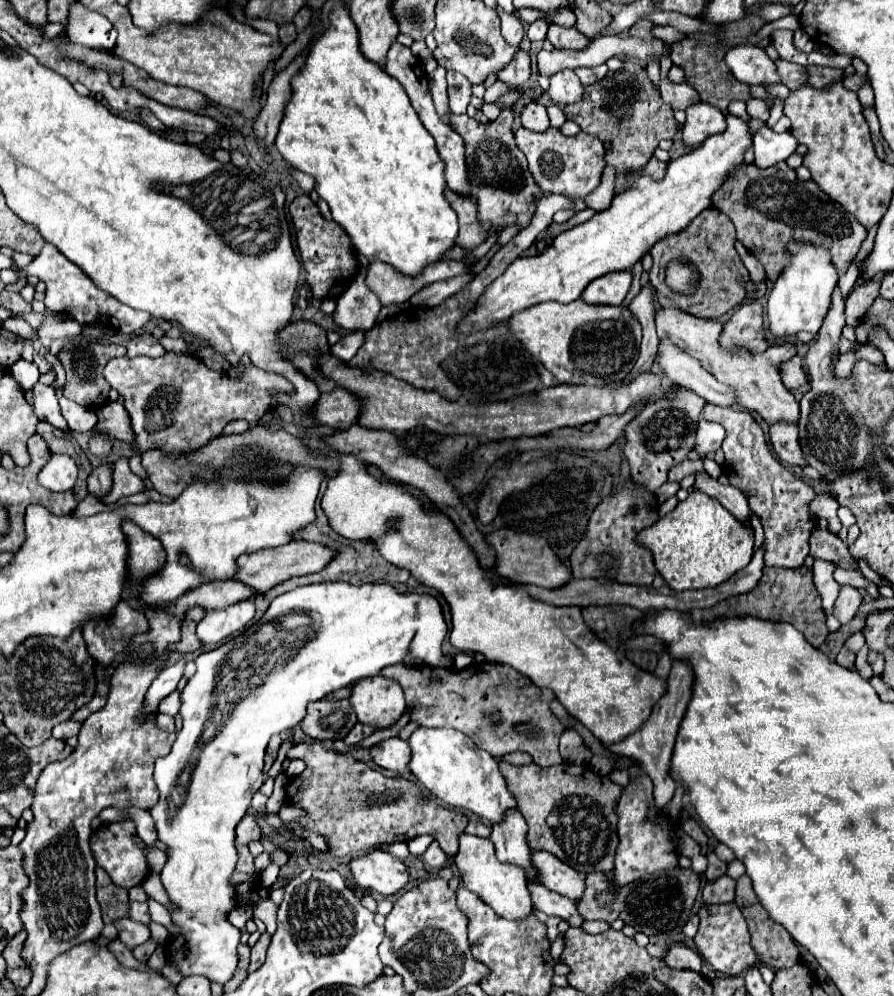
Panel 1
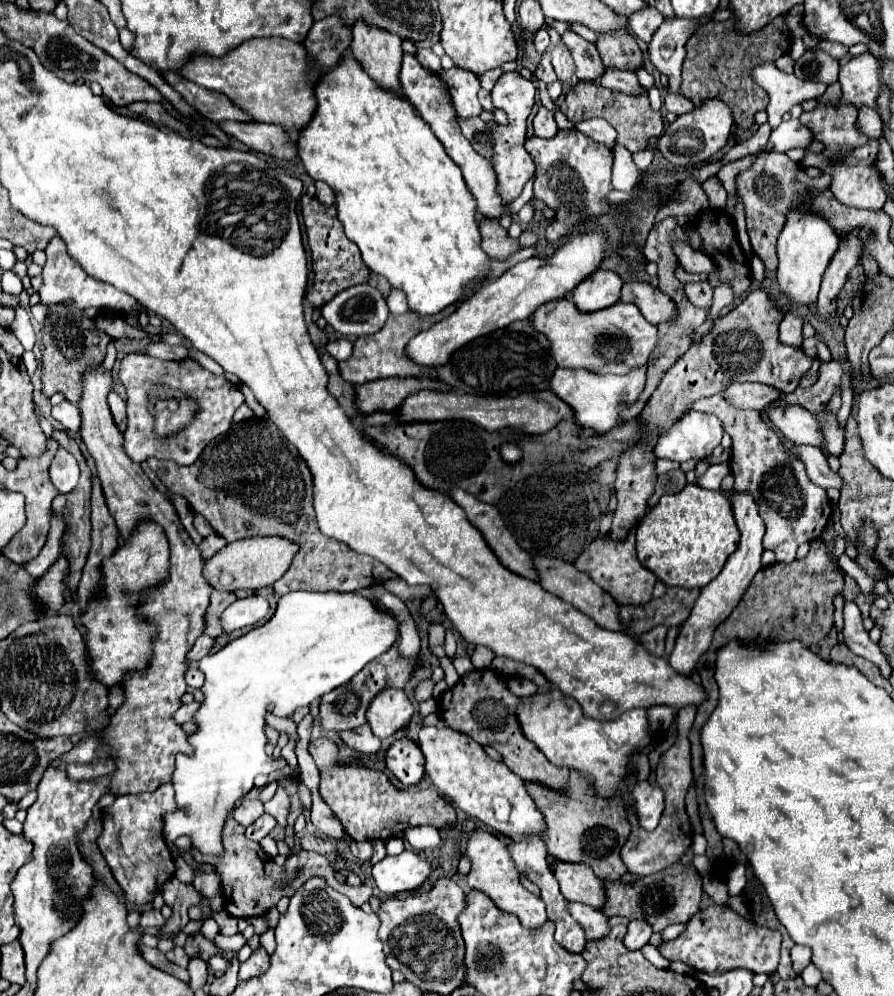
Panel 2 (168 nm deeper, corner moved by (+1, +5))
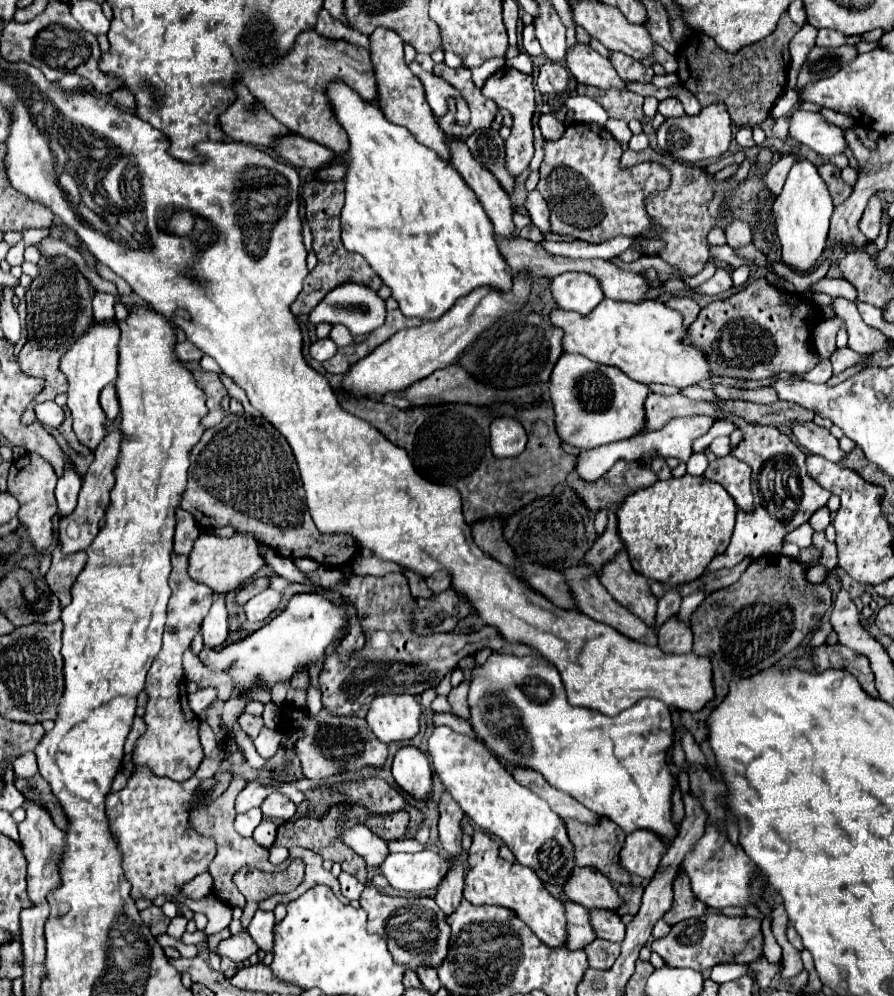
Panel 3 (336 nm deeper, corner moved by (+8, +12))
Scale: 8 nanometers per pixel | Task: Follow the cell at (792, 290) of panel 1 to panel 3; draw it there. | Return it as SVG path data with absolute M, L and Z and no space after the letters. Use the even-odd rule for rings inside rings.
M800 160L792 166L786 184L776 198L772 206L772 214L776 220L776 230L778 230L778 240L782 244L782 264L790 266L796 272L810 274L816 266L816 260L820 258L826 236L828 236L828 226L830 226L830 216L832 216L832 198L830 192L820 178L816 166L808 160Z

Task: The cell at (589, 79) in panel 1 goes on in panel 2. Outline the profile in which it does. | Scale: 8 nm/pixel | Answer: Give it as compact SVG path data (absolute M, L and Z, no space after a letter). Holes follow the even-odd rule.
M607 69L605 75L597 81L599 85L613 89L613 91L623 91L625 95L641 95L645 89L639 85L637 75L631 71L619 71L619 69Z

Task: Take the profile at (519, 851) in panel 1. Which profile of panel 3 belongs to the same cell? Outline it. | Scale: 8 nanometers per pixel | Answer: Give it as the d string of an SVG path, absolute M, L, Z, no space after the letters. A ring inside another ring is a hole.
M570 900L562 902L564 914L566 914L566 942L564 946L570 950L580 950L586 944L590 944L596 934L592 932L588 924L588 910L580 904L574 904Z

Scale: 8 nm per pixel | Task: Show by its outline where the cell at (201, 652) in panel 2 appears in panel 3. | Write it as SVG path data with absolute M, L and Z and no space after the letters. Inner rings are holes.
M218 596L208 612L208 616L202 620L202 640L204 646L208 648L216 648L222 646L224 640L228 638L228 612L224 606L224 596Z

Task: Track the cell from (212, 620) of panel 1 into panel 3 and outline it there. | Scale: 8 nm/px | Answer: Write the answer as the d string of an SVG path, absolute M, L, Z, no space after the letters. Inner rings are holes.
M264 590L260 594L256 594L252 600L248 600L244 604L244 614L250 622L260 622L260 620L266 620L276 608L278 608L278 602L280 602L280 592L274 592L274 590Z

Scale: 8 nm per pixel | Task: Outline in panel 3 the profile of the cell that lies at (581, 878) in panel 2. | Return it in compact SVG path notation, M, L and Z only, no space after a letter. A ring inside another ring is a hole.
M576 866L566 884L564 884L564 894L592 910L592 908L604 908L604 910L616 910L620 906L620 898L618 892L614 888L614 884L596 868L588 868L588 866Z

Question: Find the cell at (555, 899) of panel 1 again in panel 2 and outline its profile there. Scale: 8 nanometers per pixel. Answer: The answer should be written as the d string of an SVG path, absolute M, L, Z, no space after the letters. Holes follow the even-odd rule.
M569 903L569 913L583 925L587 939L603 939L603 935L607 935L607 931L611 931L609 927L609 917L589 905L581 905L581 903Z

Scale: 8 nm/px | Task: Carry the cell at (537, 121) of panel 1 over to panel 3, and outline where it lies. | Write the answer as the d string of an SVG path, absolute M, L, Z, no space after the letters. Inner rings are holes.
M540 114L538 126L540 126L542 136L546 140L558 140L564 134L564 128L566 128L554 114Z

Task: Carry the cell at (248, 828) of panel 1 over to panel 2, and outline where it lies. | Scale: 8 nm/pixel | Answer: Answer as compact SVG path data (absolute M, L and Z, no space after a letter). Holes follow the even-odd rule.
M243 799L235 811L231 813L233 819L237 819L243 827L249 827L259 815L263 813L263 803L257 801L257 799Z

